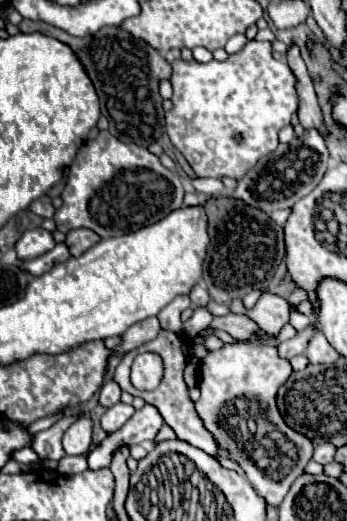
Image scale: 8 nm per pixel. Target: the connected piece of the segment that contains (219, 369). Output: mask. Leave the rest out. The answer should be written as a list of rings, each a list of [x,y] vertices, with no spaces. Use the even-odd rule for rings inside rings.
[[[257,331],[249,337],[249,341],[237,341],[237,343],[225,343],[219,351],[213,351],[209,353],[207,357],[201,359],[201,365],[199,365],[199,391],[201,391],[201,397],[199,401],[195,401],[195,411],[197,415],[201,415],[201,421],[205,423],[205,429],[217,439],[219,447],[223,451],[229,451],[229,457],[233,461],[237,461],[241,465],[241,469],[245,471],[245,477],[249,479],[249,483],[265,497],[267,505],[279,505],[281,499],[285,497],[285,493],[289,491],[291,483],[303,473],[305,465],[311,461],[311,455],[313,455],[313,443],[309,439],[305,439],[305,435],[293,431],[285,419],[281,419],[281,413],[277,411],[277,391],[281,387],[281,383],[285,383],[289,379],[289,375],[293,373],[291,369],[291,363],[283,357],[279,357],[279,351],[277,351],[277,345],[271,345],[271,343],[257,343],[263,341],[265,337],[269,337],[267,333],[263,331]],[[237,397],[247,397],[247,399],[257,399],[259,403],[267,405],[267,413],[269,413],[269,419],[297,445],[299,449],[299,463],[297,463],[297,475],[291,475],[291,477],[283,477],[281,481],[273,481],[271,477],[267,477],[261,469],[257,469],[257,465],[253,461],[247,461],[247,453],[239,449],[237,441],[233,441],[233,437],[221,427],[219,419],[223,417],[223,409],[225,405],[231,405],[233,399]]]

